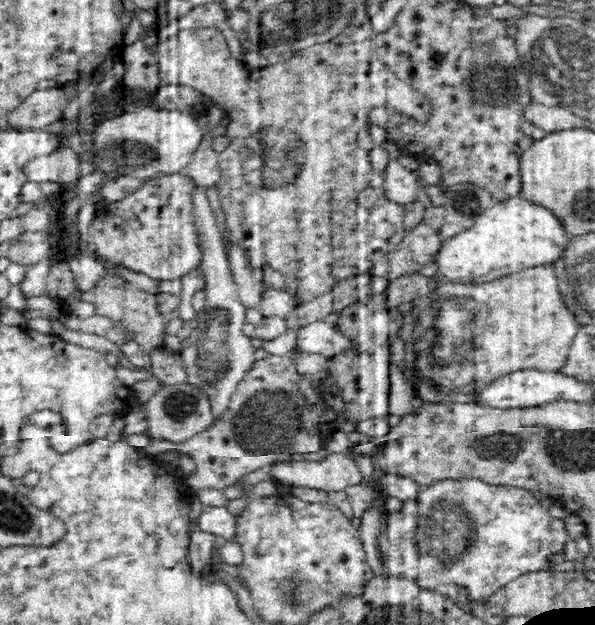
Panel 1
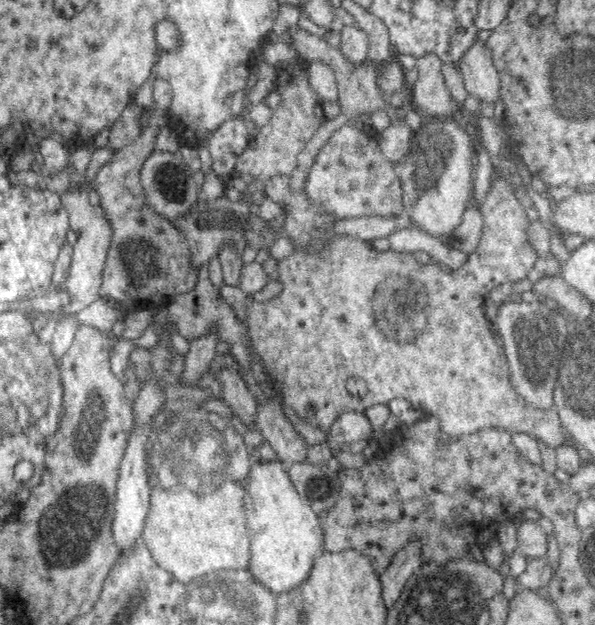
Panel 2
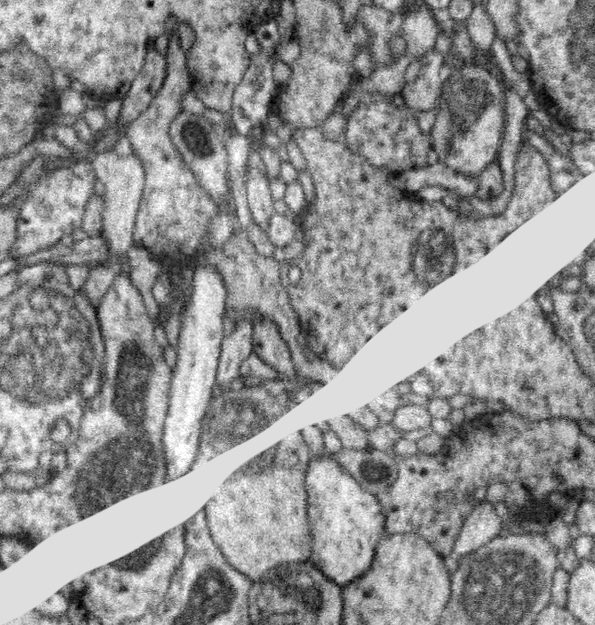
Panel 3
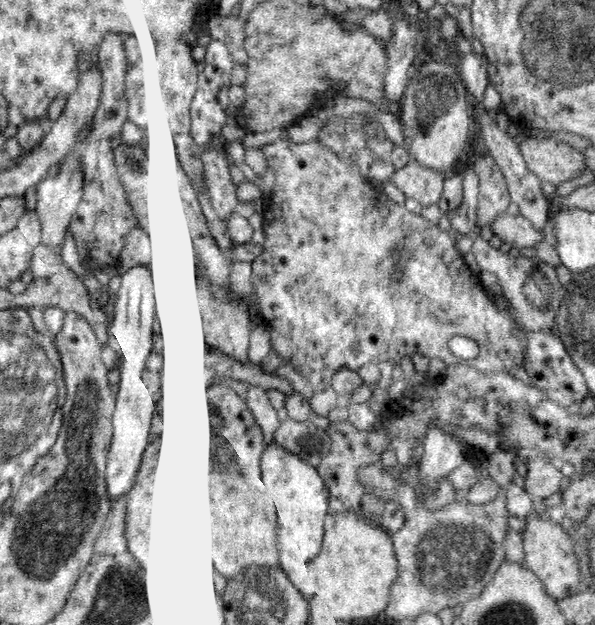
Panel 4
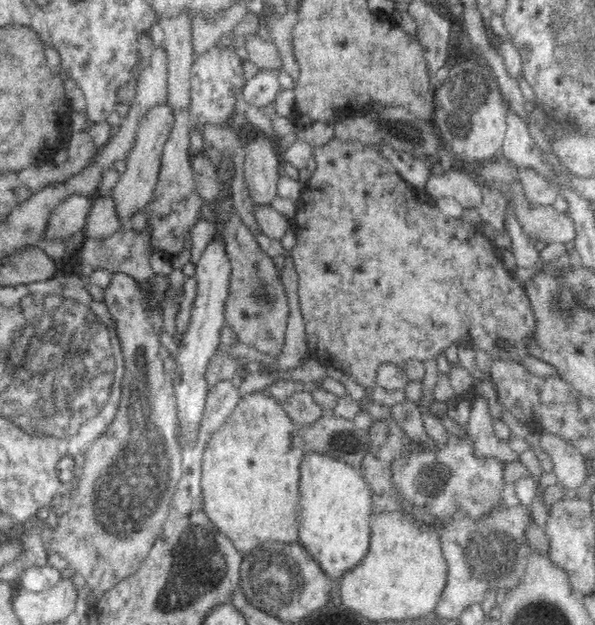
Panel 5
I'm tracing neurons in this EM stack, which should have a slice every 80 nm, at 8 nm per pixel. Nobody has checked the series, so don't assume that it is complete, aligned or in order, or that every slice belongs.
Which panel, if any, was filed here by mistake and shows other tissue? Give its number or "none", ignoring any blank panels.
none

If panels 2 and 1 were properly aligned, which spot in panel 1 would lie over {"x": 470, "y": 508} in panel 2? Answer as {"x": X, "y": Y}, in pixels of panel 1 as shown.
{"x": 455, "y": 57}

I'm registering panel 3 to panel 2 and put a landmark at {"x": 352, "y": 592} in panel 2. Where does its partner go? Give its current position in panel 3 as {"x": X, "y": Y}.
{"x": 414, "y": 576}

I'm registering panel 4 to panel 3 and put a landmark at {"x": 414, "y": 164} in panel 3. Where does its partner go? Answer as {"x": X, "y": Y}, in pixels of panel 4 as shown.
{"x": 383, "y": 168}

